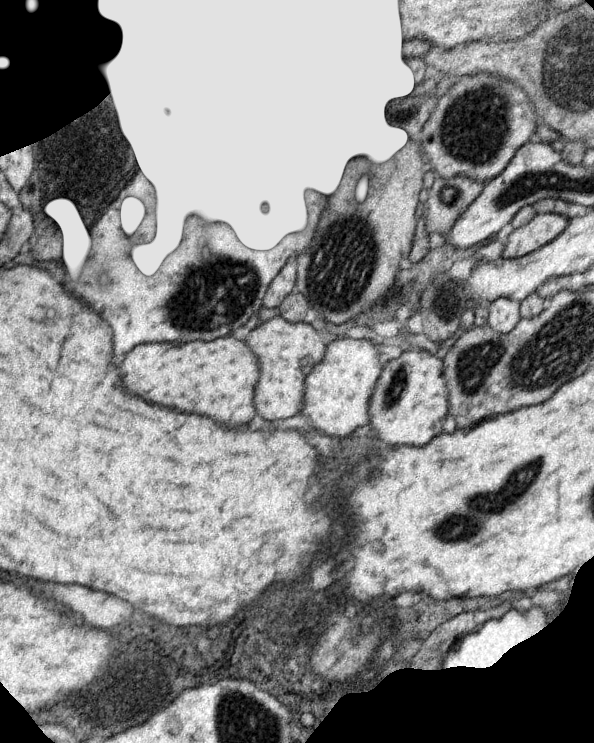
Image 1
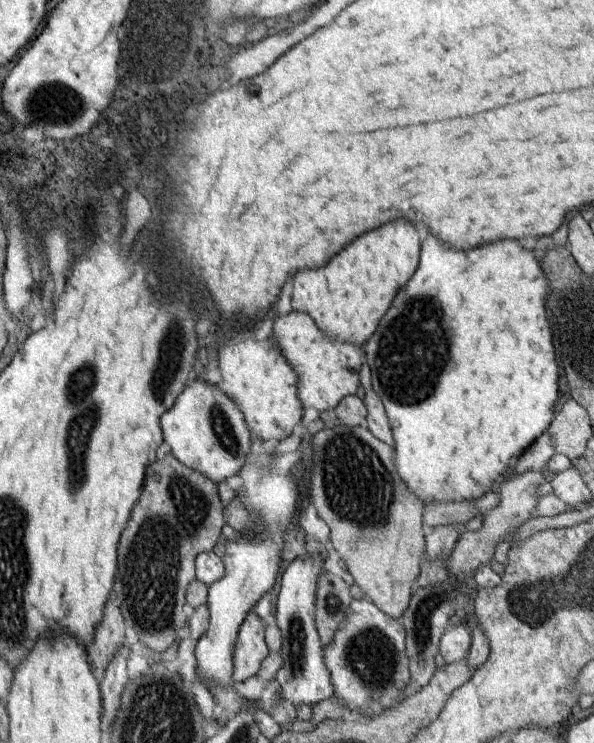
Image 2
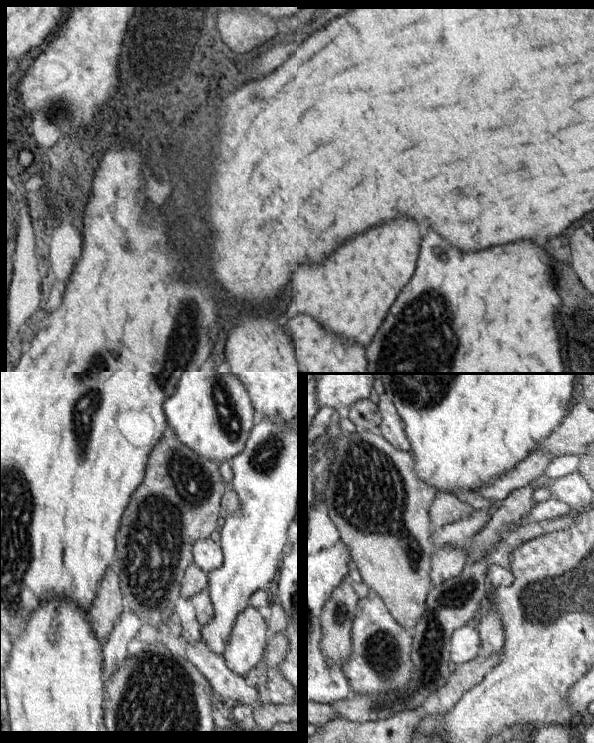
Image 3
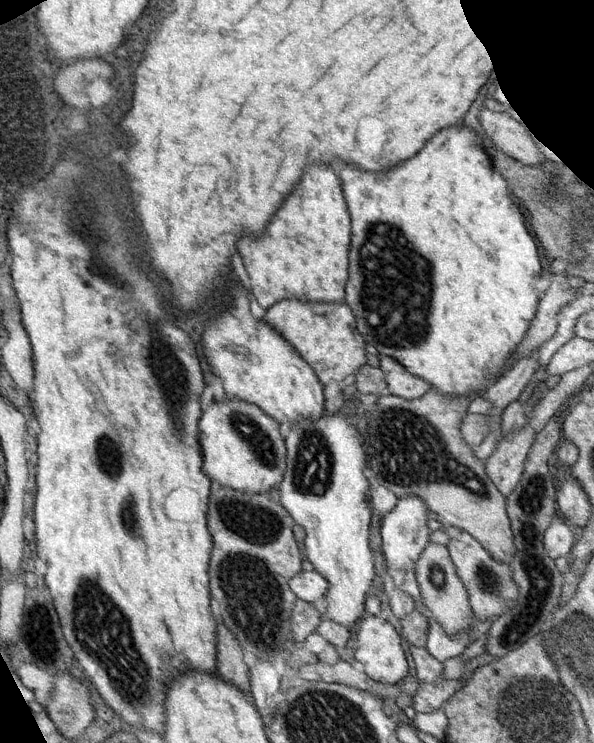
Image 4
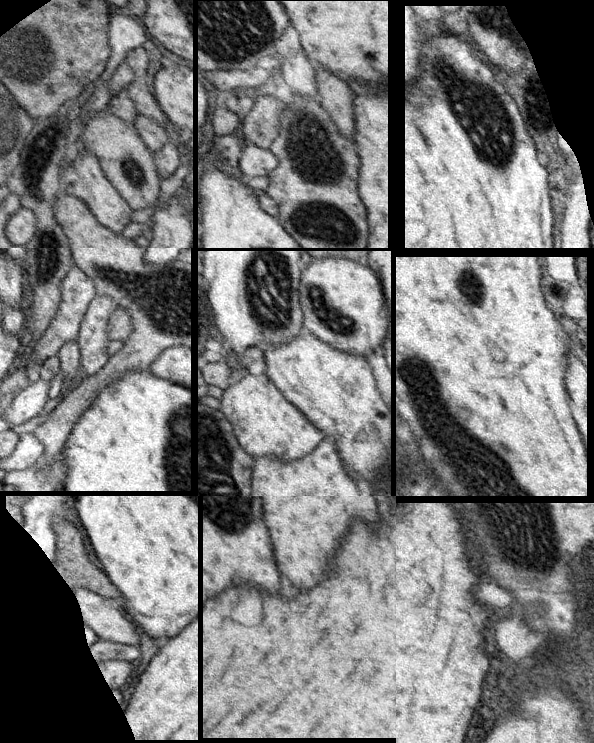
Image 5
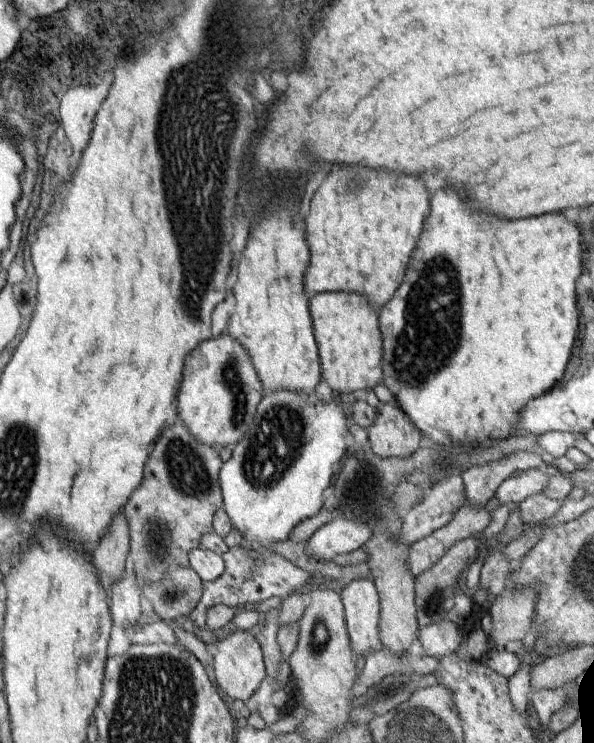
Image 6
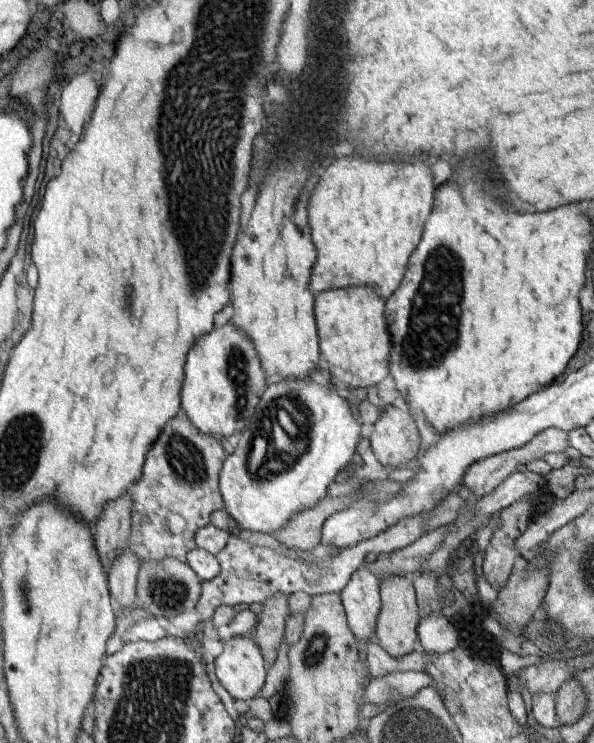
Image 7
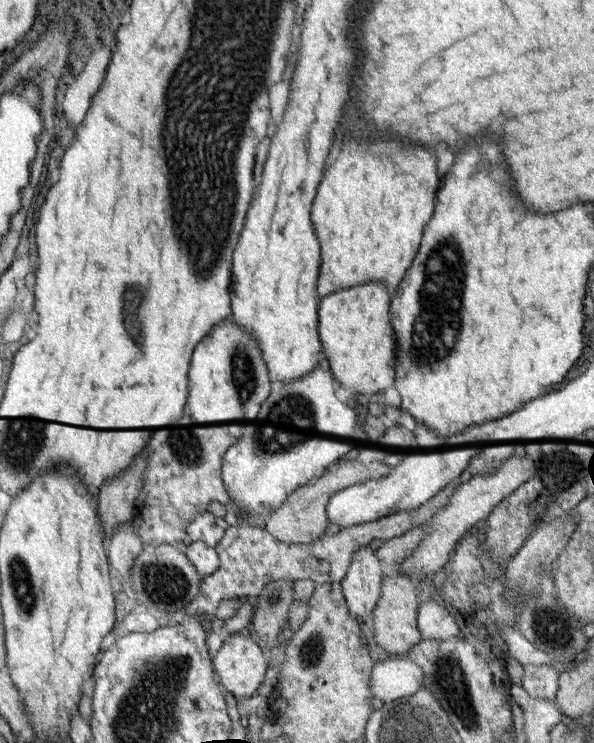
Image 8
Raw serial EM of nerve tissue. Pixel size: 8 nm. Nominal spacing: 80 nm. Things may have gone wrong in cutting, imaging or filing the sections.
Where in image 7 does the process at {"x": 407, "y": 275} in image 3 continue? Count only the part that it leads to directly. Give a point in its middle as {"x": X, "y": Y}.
{"x": 366, "y": 218}

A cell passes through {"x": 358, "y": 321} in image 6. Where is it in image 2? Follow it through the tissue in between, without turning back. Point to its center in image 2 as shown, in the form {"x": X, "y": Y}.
{"x": 328, "y": 370}

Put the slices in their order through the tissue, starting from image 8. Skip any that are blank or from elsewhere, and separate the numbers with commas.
8, 7, 6, 5, 4, 3, 2, 1

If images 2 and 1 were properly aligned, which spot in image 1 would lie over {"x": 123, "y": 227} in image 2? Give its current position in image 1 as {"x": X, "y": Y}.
{"x": 296, "y": 598}

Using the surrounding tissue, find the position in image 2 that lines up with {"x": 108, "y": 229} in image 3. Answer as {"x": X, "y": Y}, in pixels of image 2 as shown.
{"x": 101, "y": 222}

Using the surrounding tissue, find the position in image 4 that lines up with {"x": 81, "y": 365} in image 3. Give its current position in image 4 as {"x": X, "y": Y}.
{"x": 93, "y": 462}

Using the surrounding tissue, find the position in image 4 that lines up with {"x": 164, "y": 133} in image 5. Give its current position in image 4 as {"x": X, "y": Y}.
{"x": 402, "y": 621}

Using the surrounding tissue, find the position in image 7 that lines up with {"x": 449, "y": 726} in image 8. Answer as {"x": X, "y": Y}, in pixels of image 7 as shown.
{"x": 449, "y": 731}

